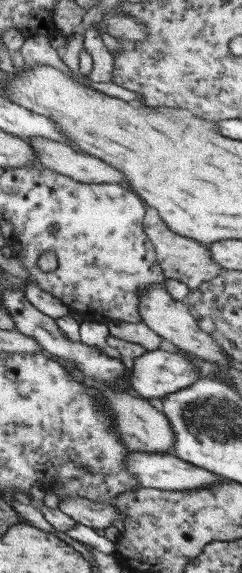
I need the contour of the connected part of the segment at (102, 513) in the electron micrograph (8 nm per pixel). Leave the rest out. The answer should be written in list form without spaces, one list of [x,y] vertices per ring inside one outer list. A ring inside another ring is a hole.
[[[63,498],[57,503],[57,508],[70,516],[71,519],[92,529],[104,529],[113,524],[113,520],[121,520],[123,513],[113,505],[101,502],[91,502],[87,498]]]

